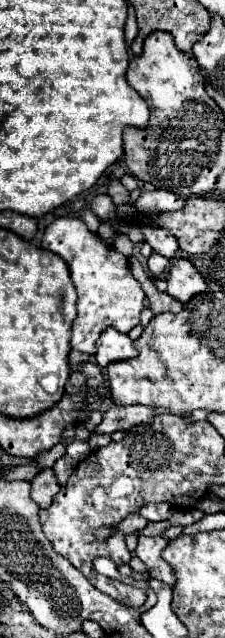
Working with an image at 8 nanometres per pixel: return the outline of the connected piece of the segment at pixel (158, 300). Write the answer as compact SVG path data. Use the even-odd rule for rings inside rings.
M139 268L139 270L135 270L133 274L135 274L135 278L141 282L145 294L147 294L147 300L149 300L149 308L151 308L153 314L161 314L161 312L181 312L181 310L183 310L183 304L181 304L179 300L171 298L169 294L157 290L157 288L153 286L153 282L151 282L151 278L145 274L145 270Z

